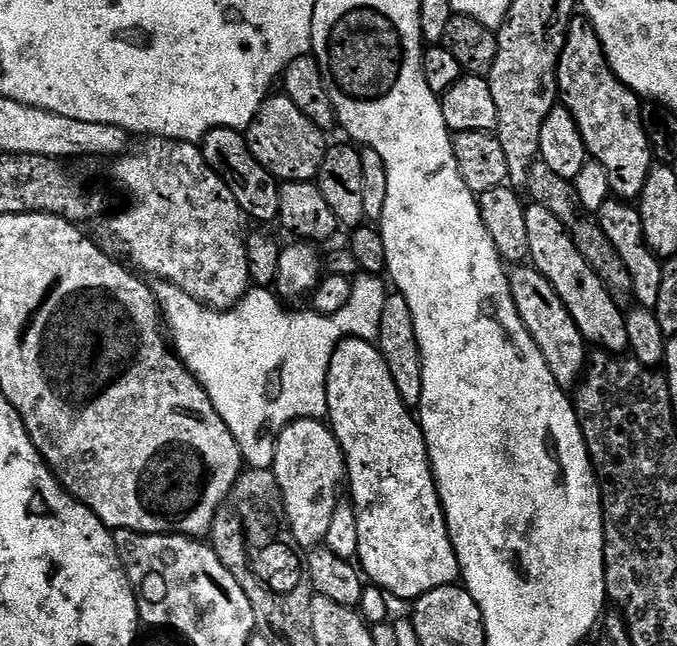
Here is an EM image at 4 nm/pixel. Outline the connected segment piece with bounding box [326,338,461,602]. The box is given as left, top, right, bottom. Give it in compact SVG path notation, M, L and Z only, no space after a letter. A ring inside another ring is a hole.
M345 338L330 358L326 420L344 451L346 484L352 487L350 504L357 516L354 539L360 555L358 564L363 575L381 592L415 602L422 594L438 590L438 586L457 583L461 579L460 563L448 533L419 419L402 402L402 394L398 394L398 386L394 386L394 378L390 378L390 366L386 366L379 347L373 341L371 344L368 340L356 339Z

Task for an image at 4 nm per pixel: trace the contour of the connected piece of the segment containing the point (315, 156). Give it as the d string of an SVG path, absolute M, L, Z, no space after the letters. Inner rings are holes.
M283 94L269 95L264 105L258 110L256 117L246 129L250 154L270 170L277 180L310 180L315 181L316 175L324 161L326 151L325 133L321 132L290 98Z

